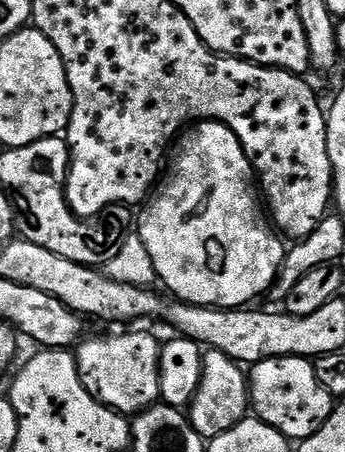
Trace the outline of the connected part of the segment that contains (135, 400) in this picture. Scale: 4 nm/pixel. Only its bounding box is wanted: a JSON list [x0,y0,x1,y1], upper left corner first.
[76,334,160,416]

